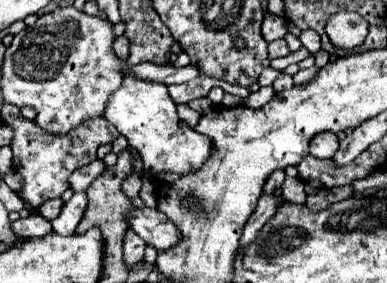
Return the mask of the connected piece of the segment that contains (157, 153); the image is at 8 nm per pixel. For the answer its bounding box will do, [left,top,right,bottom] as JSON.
[103,65,213,173]

